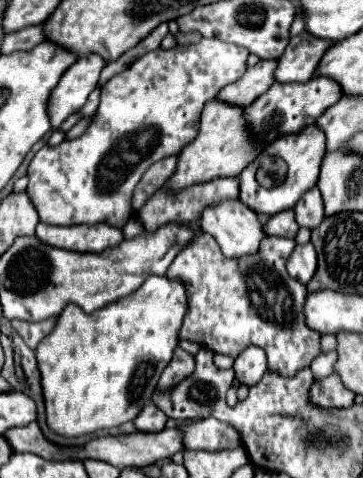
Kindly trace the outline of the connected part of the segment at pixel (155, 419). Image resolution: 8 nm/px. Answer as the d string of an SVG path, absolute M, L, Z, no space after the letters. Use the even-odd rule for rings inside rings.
M149 403L137 417L135 417L135 427L137 431L145 431L145 433L155 433L161 431L167 423L167 415L163 415L163 411L157 409L157 405Z

